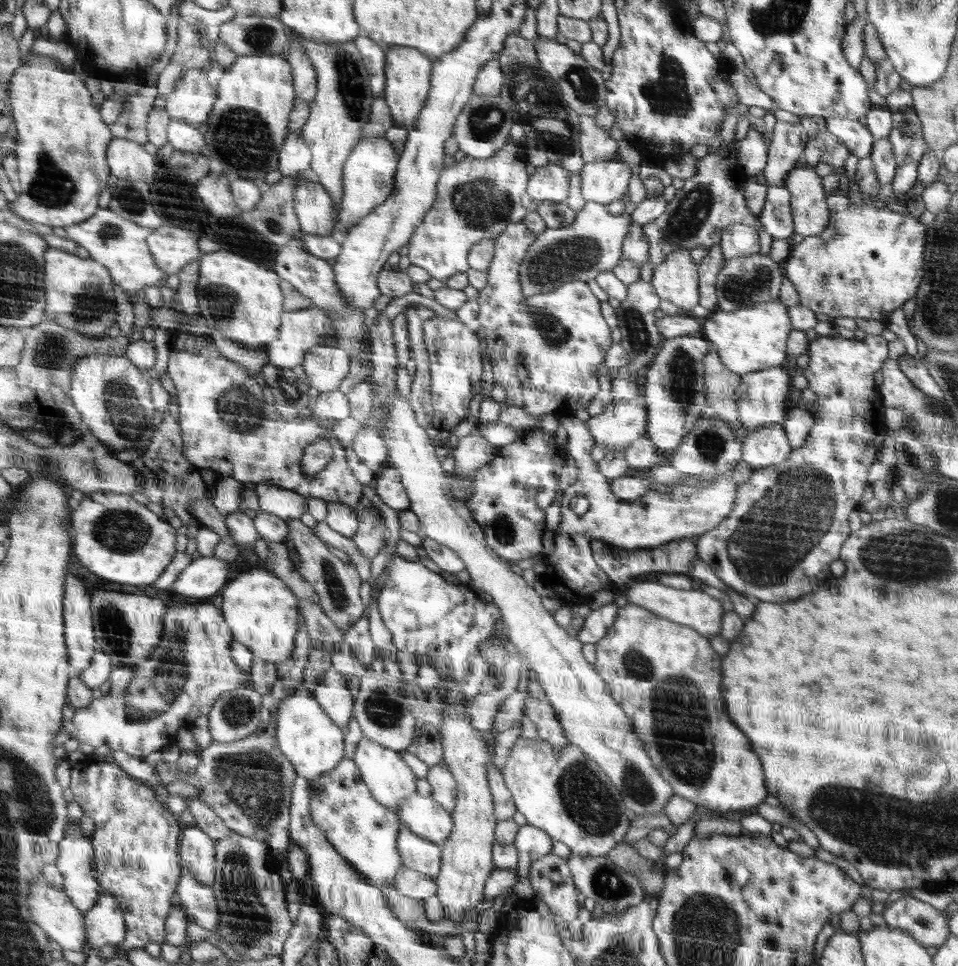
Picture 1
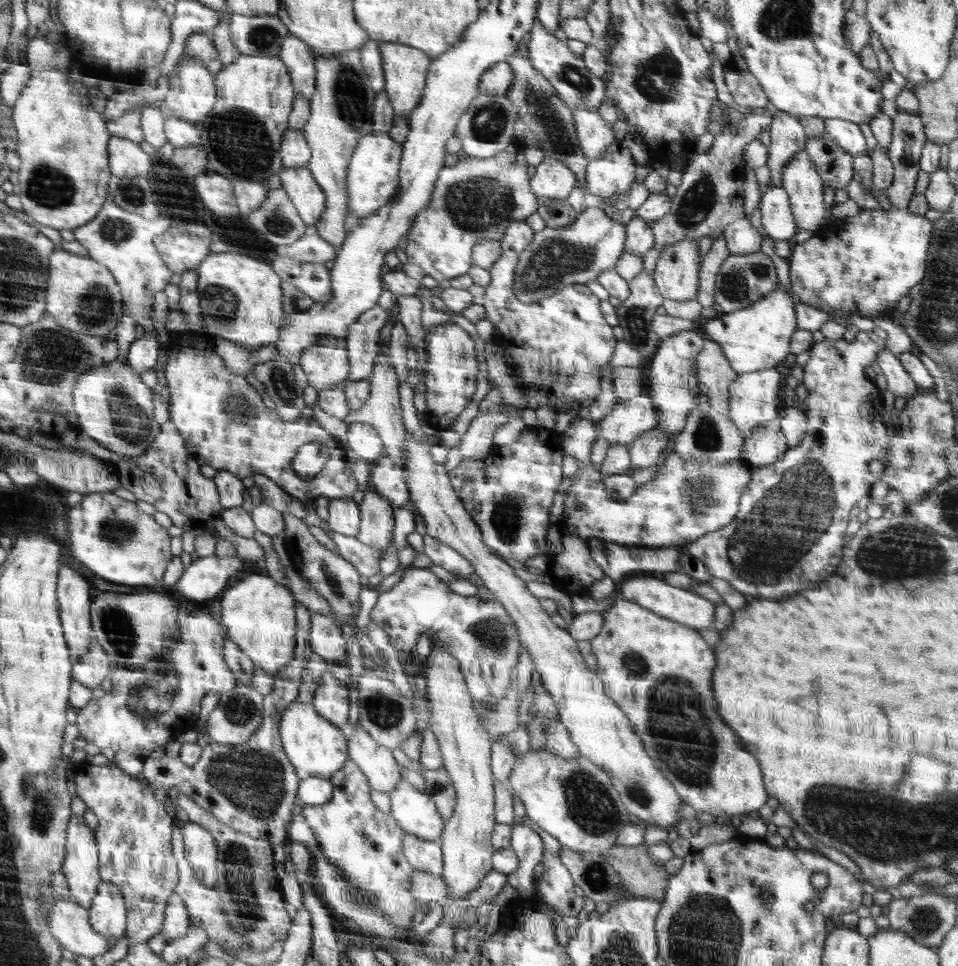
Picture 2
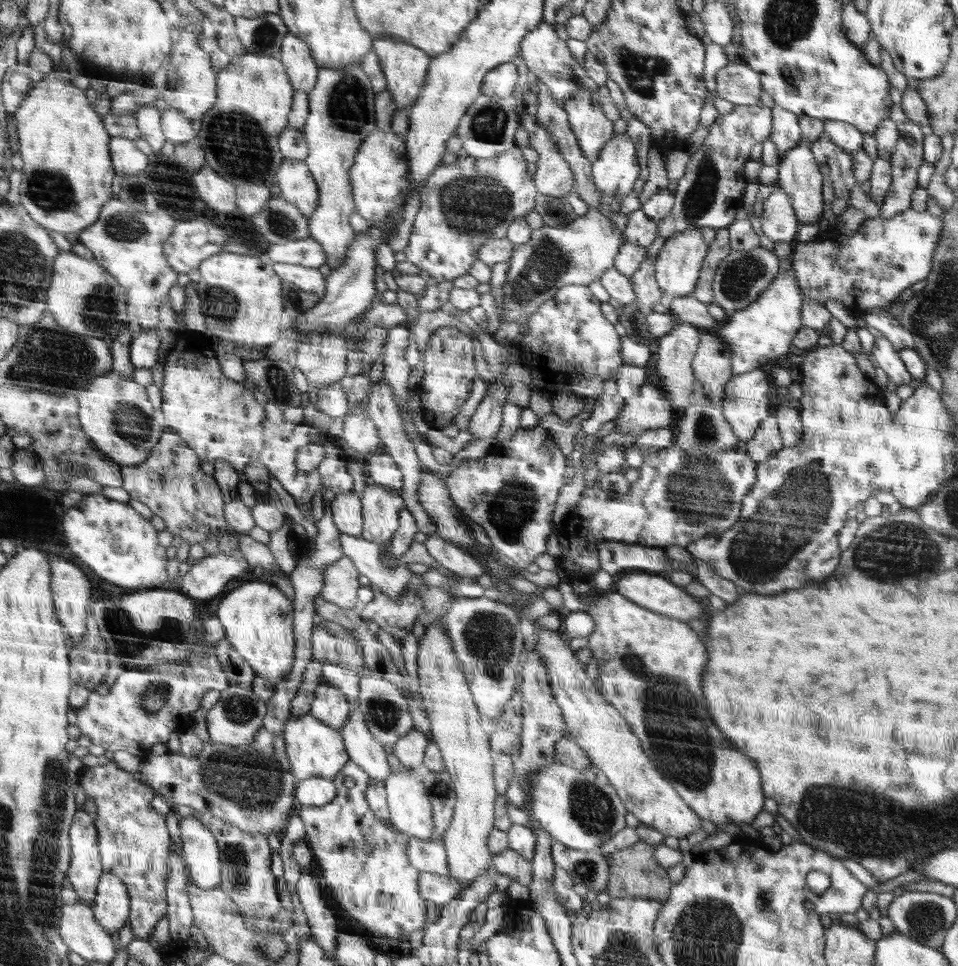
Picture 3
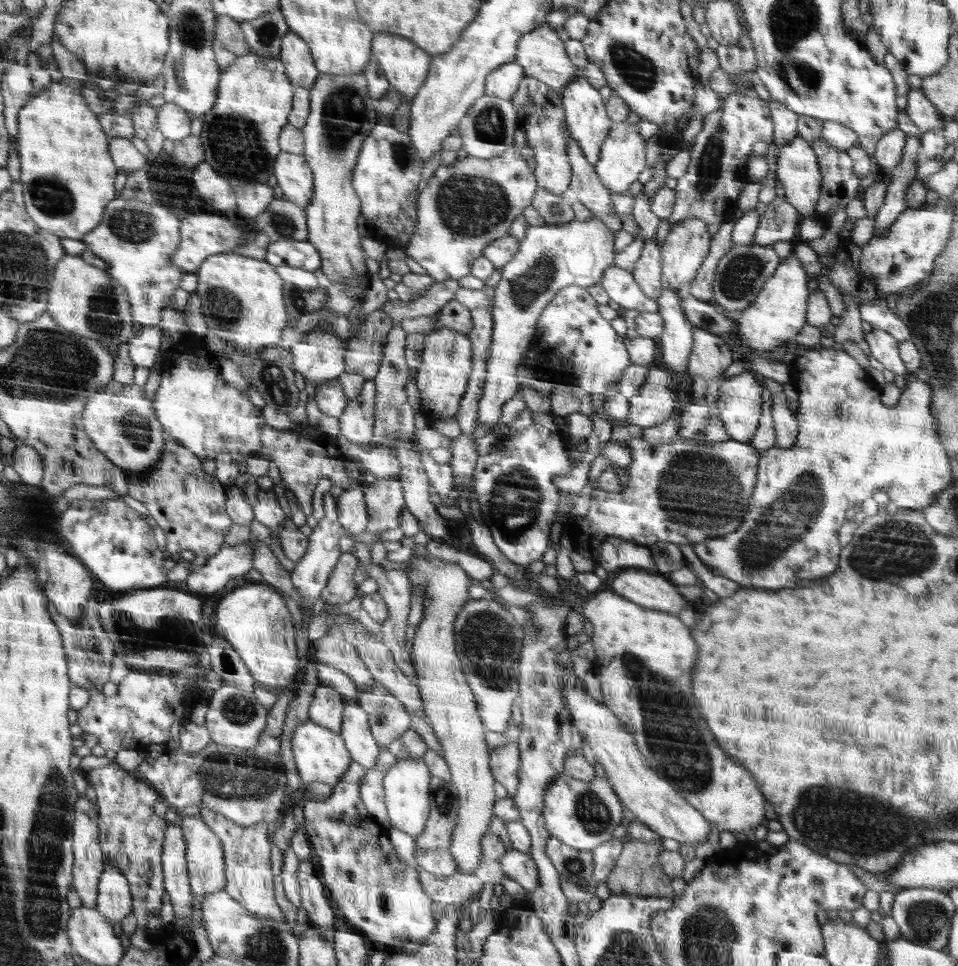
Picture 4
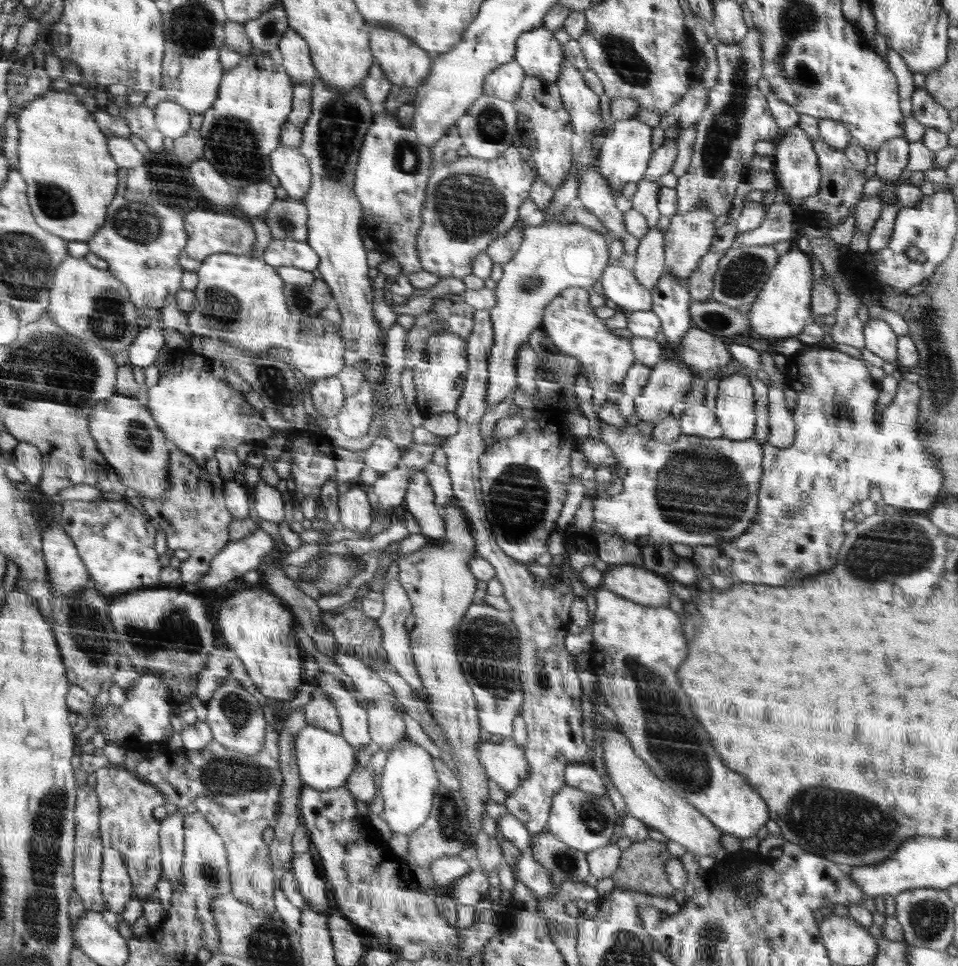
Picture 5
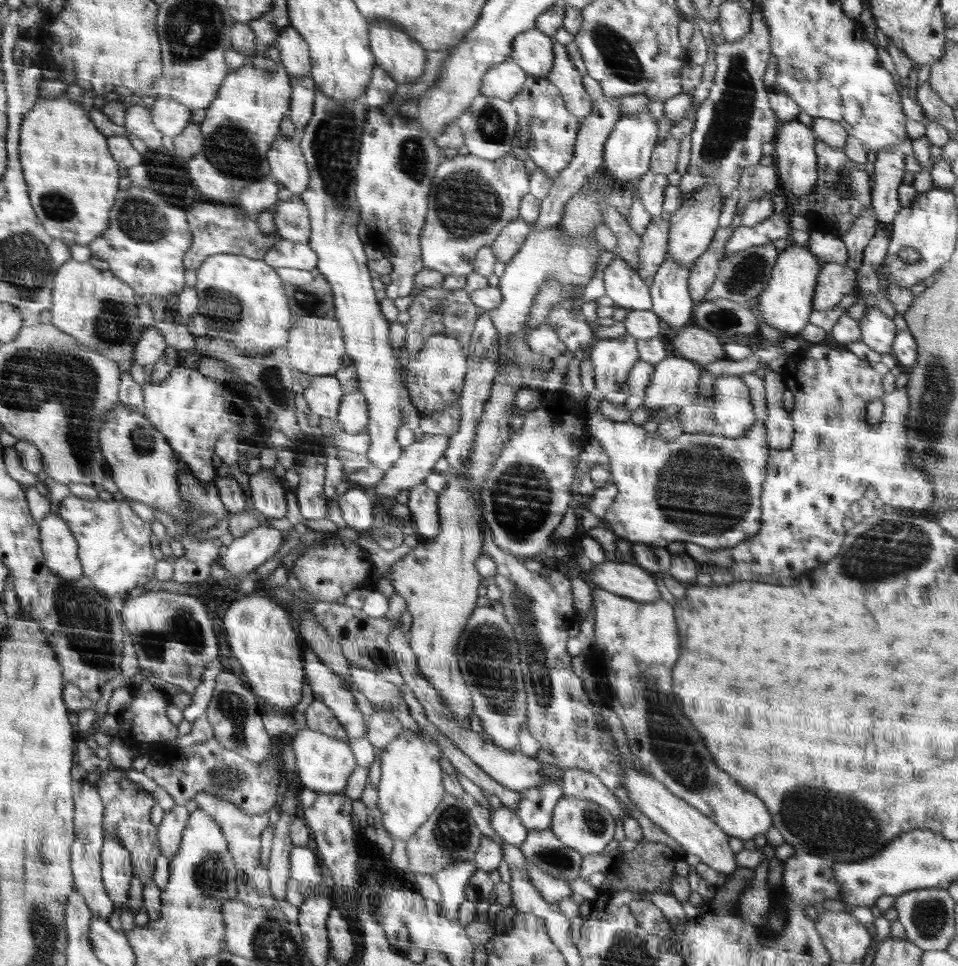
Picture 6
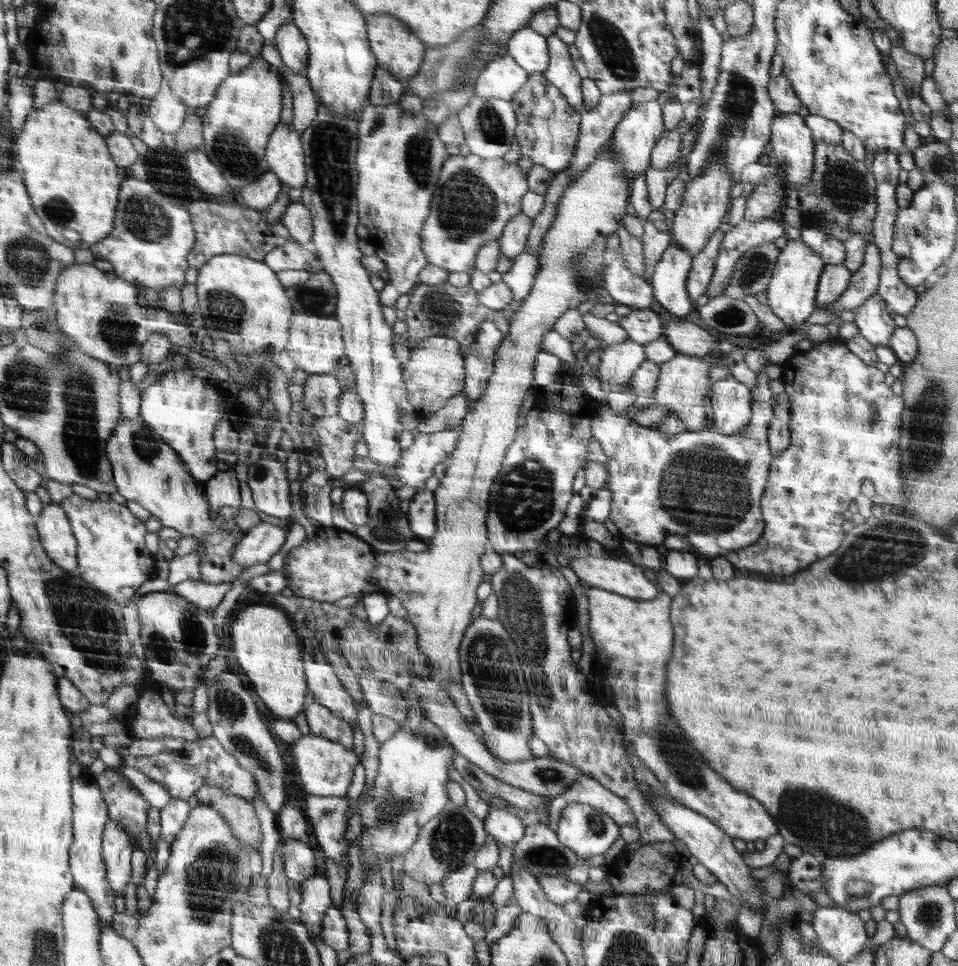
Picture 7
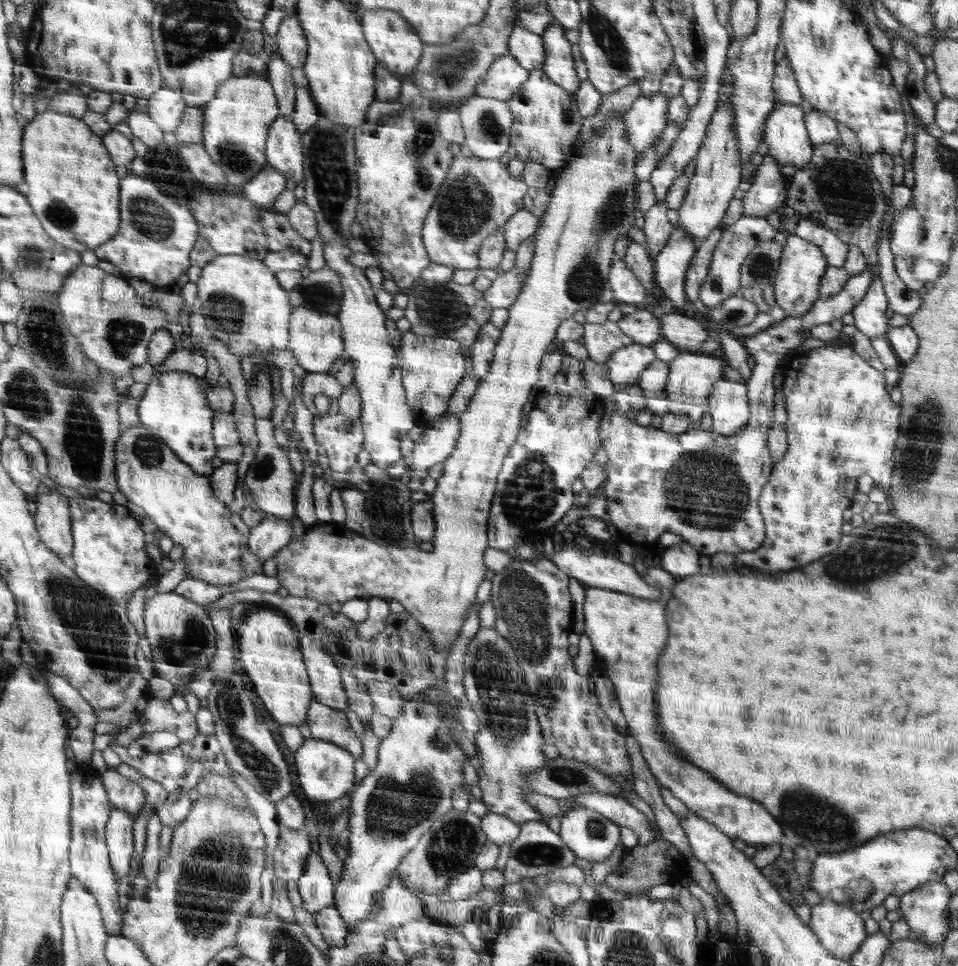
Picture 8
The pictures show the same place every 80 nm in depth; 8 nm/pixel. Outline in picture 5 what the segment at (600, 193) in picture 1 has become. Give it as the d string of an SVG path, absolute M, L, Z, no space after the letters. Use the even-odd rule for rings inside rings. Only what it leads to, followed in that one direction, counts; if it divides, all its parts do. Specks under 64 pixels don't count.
M632 117L613 122L602 137L597 170L614 190L622 190L628 182L638 182L646 172L652 151L652 127Z

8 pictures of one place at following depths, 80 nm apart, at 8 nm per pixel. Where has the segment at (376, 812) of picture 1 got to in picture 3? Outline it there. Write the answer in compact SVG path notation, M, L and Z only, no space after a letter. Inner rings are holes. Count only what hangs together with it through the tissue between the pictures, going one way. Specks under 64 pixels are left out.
M350 762L345 766L345 769L341 771L336 777L333 778L333 783L335 784L336 794L334 798L323 804L322 806L314 805L299 805L299 814L301 816L302 822L305 823L305 831L308 837L306 841L309 843L309 847L313 850L313 854L319 859L319 865L321 866L321 873L326 880L328 885L328 890L331 891L333 900L339 903L342 913L347 916L352 916L358 924L362 924L364 928L368 928L374 936L386 940L388 944L397 945L403 947L407 945L410 934L420 930L423 926L427 926L426 922L426 905L424 905L424 898L421 892L418 892L418 870L414 868L414 865L411 862L408 862L408 855L406 854L407 846L404 846L404 842L408 842L409 836L402 833L396 832L396 828L392 824L388 824L385 820L378 818L368 806L366 802L364 791L368 788L371 778L369 774L366 774L365 770L362 770L362 767L358 766L357 763Z

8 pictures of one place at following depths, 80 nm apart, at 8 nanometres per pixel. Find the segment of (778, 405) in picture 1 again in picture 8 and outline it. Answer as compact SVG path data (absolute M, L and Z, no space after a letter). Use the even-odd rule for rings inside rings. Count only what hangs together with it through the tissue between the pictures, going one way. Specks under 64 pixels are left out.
M722 378L713 384L707 398L706 411L710 412L711 430L720 436L732 437L750 418L747 386Z

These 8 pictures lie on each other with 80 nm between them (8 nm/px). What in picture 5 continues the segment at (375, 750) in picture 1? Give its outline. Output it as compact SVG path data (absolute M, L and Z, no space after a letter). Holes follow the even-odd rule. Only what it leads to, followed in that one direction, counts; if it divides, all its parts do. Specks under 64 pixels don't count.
M319 671L315 674L317 688L323 690L329 701L337 707L341 719L341 735L350 743L354 750L364 748L370 741L367 711L360 708L359 702L354 698L354 693L330 673Z

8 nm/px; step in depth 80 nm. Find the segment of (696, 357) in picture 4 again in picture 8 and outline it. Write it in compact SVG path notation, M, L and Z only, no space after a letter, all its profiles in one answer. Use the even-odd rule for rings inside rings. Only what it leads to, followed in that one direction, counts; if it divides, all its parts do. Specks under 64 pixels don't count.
M682 312L663 316L663 339L675 344L682 352L700 352L702 342L708 338L708 331L696 319Z

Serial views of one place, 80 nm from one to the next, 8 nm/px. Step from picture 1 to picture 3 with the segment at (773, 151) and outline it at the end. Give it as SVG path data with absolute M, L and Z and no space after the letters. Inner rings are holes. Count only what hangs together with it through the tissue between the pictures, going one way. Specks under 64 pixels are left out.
M781 106L771 108L772 128L769 140L776 145L778 158L781 159L788 150L802 142L802 132L798 126L798 116L784 110Z

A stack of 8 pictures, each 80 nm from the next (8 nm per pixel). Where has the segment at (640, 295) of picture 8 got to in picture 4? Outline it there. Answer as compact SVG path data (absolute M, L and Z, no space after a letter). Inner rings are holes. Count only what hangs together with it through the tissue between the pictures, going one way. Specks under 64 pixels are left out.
M615 264L604 270L599 284L608 293L610 300L617 302L623 309L640 312L657 312L658 303L643 295L638 284L634 282L633 274Z

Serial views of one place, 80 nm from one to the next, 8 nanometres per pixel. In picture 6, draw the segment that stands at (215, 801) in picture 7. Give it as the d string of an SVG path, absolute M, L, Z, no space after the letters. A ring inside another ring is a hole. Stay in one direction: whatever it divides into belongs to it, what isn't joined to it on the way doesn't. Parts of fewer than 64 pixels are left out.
M198 793L194 798L198 808L205 810L217 821L224 831L229 843L230 854L237 865L239 889L237 898L254 908L273 909L274 897L269 885L269 872L267 867L258 864L258 850L260 850L260 834L268 826L268 817L262 815L249 815L241 807L229 800L218 797L215 794Z

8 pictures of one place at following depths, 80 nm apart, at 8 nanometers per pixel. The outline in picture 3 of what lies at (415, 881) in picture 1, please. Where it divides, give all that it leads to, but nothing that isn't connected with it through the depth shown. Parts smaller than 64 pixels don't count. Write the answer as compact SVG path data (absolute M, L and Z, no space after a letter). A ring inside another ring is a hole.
M421 872L419 883L422 896L440 907L454 900L466 887L454 876L440 876L431 872Z

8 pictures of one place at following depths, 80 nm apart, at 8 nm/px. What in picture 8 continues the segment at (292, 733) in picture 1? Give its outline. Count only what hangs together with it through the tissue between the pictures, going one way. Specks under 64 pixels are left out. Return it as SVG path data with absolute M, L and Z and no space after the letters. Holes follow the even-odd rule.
M317 738L305 739L304 743L294 753L296 760L296 777L299 778L303 793L312 801L336 800L342 798L354 786L354 755L345 747L336 743L318 740Z

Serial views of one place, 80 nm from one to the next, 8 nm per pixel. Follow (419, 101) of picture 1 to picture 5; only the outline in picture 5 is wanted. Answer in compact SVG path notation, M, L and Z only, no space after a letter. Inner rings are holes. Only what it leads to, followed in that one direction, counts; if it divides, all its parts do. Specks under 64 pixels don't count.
M372 28L369 44L390 83L408 87L424 84L432 62L412 39L394 30Z

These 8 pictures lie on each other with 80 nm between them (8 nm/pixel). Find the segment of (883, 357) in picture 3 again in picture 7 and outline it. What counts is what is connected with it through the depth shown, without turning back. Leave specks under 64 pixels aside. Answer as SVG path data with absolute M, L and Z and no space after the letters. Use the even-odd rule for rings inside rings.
M876 293L867 298L862 306L852 311L854 324L868 342L871 342L873 346L889 344L889 338L893 335L896 326L894 317L890 316L890 310L880 294Z

